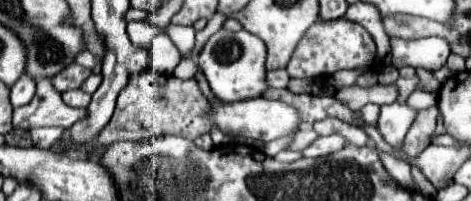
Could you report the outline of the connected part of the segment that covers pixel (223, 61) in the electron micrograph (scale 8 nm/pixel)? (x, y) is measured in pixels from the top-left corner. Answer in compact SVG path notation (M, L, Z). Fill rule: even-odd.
M218 30L202 48L198 56L198 66L202 68L212 92L222 100L222 102L238 102L238 100L250 100L260 96L268 86L266 86L266 46L264 42L246 32L228 32L228 30Z

